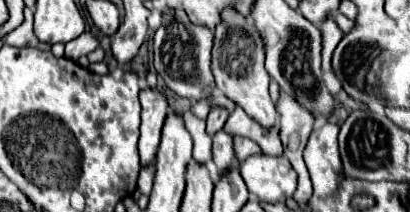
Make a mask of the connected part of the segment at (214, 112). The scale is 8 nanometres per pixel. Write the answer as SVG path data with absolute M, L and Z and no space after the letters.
M213 106L209 110L209 116L207 116L207 132L213 136L217 130L223 128L225 120L229 116L229 110L227 108L219 108L219 106Z

